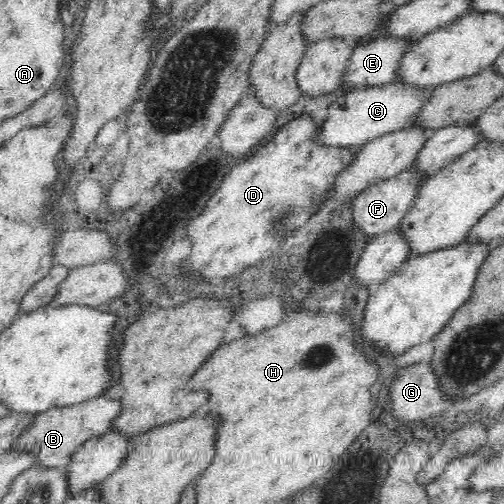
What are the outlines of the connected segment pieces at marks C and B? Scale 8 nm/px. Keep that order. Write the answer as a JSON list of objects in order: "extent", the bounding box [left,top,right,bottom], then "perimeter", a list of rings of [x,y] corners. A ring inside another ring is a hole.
[{"extent":[311,81,428,152],"perimeter":[[[399,81],[383,84],[380,87],[348,90],[328,106],[326,119],[311,136],[311,142],[315,146],[349,148],[355,152],[374,138],[409,127],[415,114],[428,98],[428,94],[426,90],[414,90],[413,86],[405,86]]]},{"extent":[6,395,120,470],"perimeter":[[[99,395],[85,402],[73,404],[64,409],[53,409],[34,417],[30,426],[26,426],[20,436],[11,443],[6,452],[18,454],[35,454],[31,468],[46,467],[64,470],[70,462],[71,452],[82,443],[90,441],[93,437],[100,437],[108,433],[110,421],[114,420],[120,412],[120,403],[114,398],[109,399]]]}]

